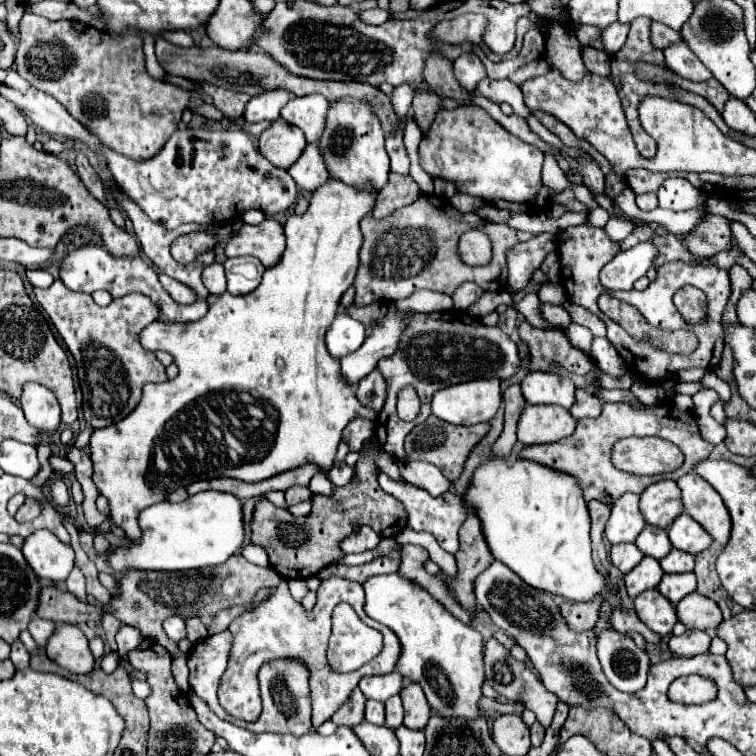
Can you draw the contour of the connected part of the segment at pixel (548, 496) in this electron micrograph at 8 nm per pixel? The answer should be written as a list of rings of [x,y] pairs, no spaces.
[[[490,455],[474,469],[462,501],[466,505],[466,513],[480,519],[484,539],[494,559],[508,565],[524,583],[548,593],[562,595],[568,601],[592,601],[602,593],[604,601],[610,601],[614,607],[620,605],[620,599],[614,595],[614,591],[608,589],[604,577],[594,567],[590,555],[588,503],[584,501],[580,483],[570,473],[560,473],[558,469],[548,469],[546,465],[528,459]]]

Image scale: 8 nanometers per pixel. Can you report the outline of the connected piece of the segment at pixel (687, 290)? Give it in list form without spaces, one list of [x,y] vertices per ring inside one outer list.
[[[690,285],[678,290],[674,295],[674,305],[690,325],[702,323],[708,311],[708,299],[704,297],[704,291]]]

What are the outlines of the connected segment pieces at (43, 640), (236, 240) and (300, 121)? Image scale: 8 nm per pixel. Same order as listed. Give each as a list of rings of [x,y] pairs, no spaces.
[[[30,621],[28,631],[30,631],[32,639],[38,643],[38,647],[44,649],[44,645],[48,643],[48,639],[56,631],[56,623],[52,623],[52,621]]]
[[[266,219],[260,225],[244,225],[238,237],[232,237],[226,245],[228,257],[252,255],[262,261],[264,267],[272,267],[286,249],[284,229],[278,221]]]
[[[306,95],[306,97],[294,97],[286,103],[280,117],[288,121],[290,125],[296,125],[304,131],[306,141],[314,143],[322,135],[324,119],[330,103],[322,95]]]

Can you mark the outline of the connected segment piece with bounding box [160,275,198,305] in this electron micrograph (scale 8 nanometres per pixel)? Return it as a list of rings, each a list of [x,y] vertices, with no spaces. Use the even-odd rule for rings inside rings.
[[[160,275],[160,283],[162,283],[162,287],[168,291],[168,295],[170,295],[176,303],[180,303],[180,305],[188,305],[188,303],[194,303],[194,301],[198,299],[196,293],[194,293],[190,287],[178,283],[176,279],[172,279],[172,277],[168,277],[168,275]]]

